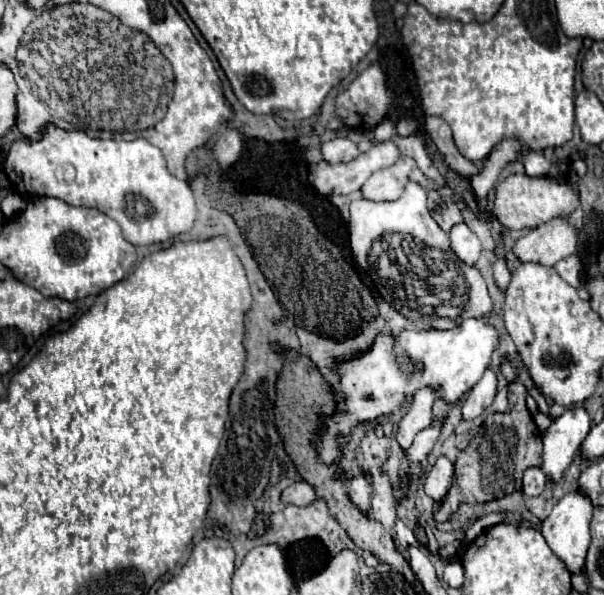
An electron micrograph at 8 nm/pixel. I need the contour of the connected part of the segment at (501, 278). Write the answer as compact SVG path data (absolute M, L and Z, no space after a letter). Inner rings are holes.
M497 247L497 263L495 263L495 281L501 289L507 289L509 281L511 281L511 275L509 275L509 269L505 265L505 251L501 247Z

